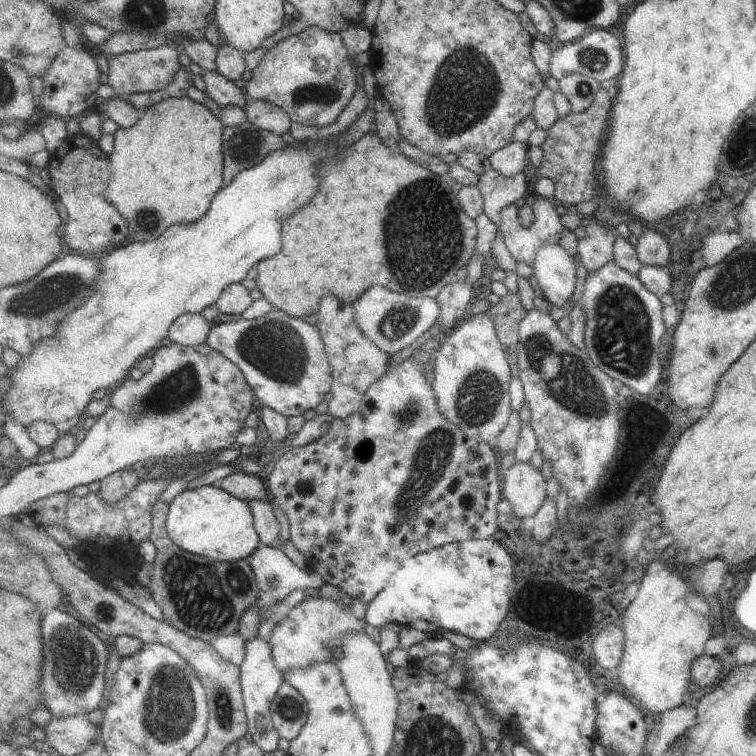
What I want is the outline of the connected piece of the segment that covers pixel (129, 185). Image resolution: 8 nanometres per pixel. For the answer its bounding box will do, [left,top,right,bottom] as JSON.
[105,97,226,242]

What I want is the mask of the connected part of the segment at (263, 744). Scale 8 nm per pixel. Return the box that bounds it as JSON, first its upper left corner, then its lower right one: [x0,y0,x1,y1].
[240,636,286,753]

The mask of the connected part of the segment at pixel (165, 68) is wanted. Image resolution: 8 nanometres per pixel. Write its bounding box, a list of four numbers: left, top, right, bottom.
[108,45,181,98]

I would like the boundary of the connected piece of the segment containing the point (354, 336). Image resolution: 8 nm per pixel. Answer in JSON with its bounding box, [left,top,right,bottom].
[311,294,390,419]

